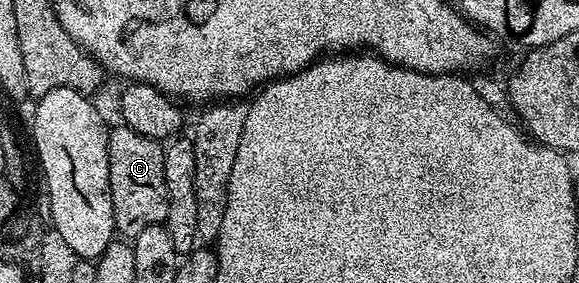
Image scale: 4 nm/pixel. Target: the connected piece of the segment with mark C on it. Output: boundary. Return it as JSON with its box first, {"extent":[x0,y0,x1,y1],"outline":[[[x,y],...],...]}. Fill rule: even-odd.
{"extent":[108,126,168,238],"outline":[[[123,126],[114,127],[108,134],[108,177],[110,198],[114,210],[116,231],[121,237],[135,238],[146,226],[164,224],[168,219],[166,170],[164,169],[165,145],[151,140]]]}

